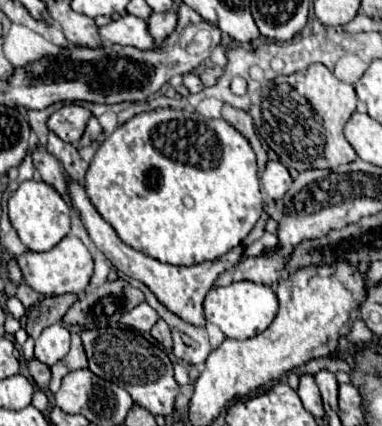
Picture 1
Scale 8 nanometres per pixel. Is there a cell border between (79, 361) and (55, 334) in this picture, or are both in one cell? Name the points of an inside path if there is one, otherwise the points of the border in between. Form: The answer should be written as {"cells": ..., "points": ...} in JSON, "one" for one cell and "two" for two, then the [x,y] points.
{"cells":"two","points":[[51,368],[70,351],[70,333]]}

